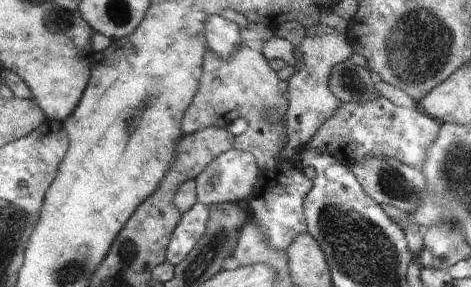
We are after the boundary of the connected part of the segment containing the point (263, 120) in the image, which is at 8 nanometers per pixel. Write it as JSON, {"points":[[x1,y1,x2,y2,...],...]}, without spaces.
{"points":[[249,44,239,49,234,57,224,59,209,47,203,63,203,77,199,84,199,93,194,103,183,117,183,135,202,132,211,127,227,127,239,118,245,118,248,129,234,136,236,150,252,153,262,171,274,169,278,165,278,153,286,143,286,127,282,123,286,111,286,99,280,91,280,79,262,57,262,51]]}

